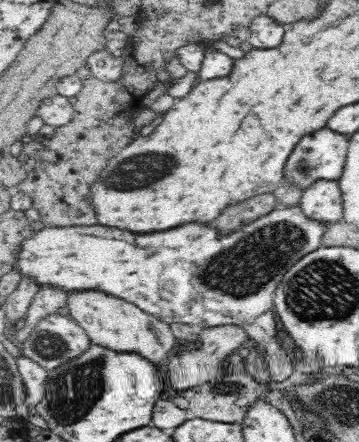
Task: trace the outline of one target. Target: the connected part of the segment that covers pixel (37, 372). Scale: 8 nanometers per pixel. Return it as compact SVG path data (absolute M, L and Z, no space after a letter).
M23 356L16 358L16 362L24 381L24 392L26 395L26 406L23 412L25 415L36 416L38 414L36 405L42 402L44 396L46 396L48 371L37 362Z

